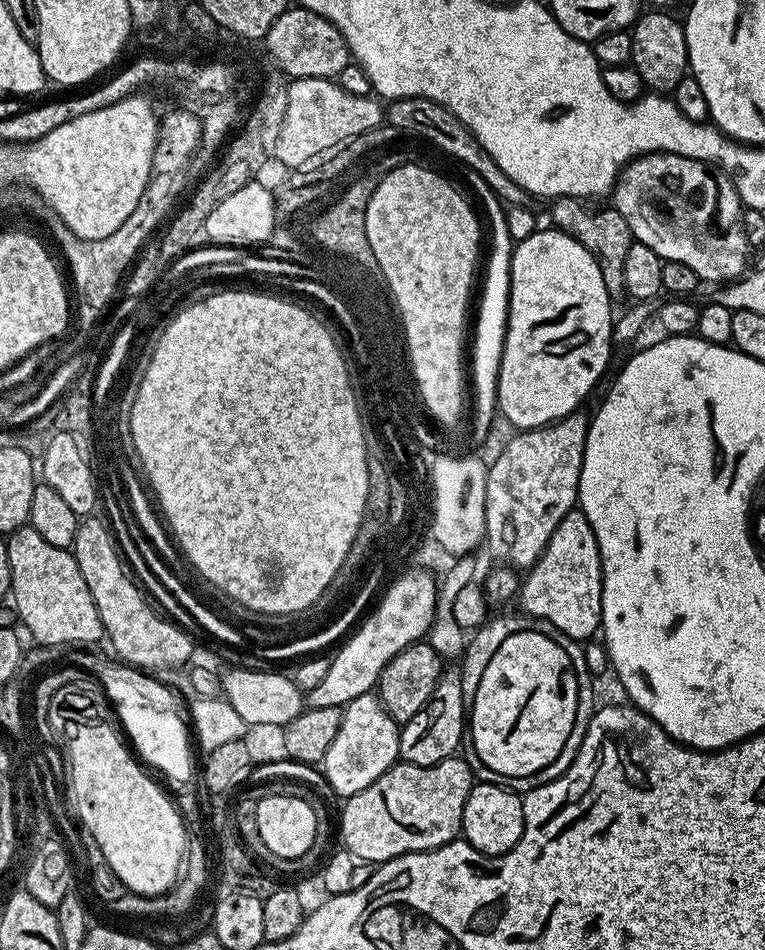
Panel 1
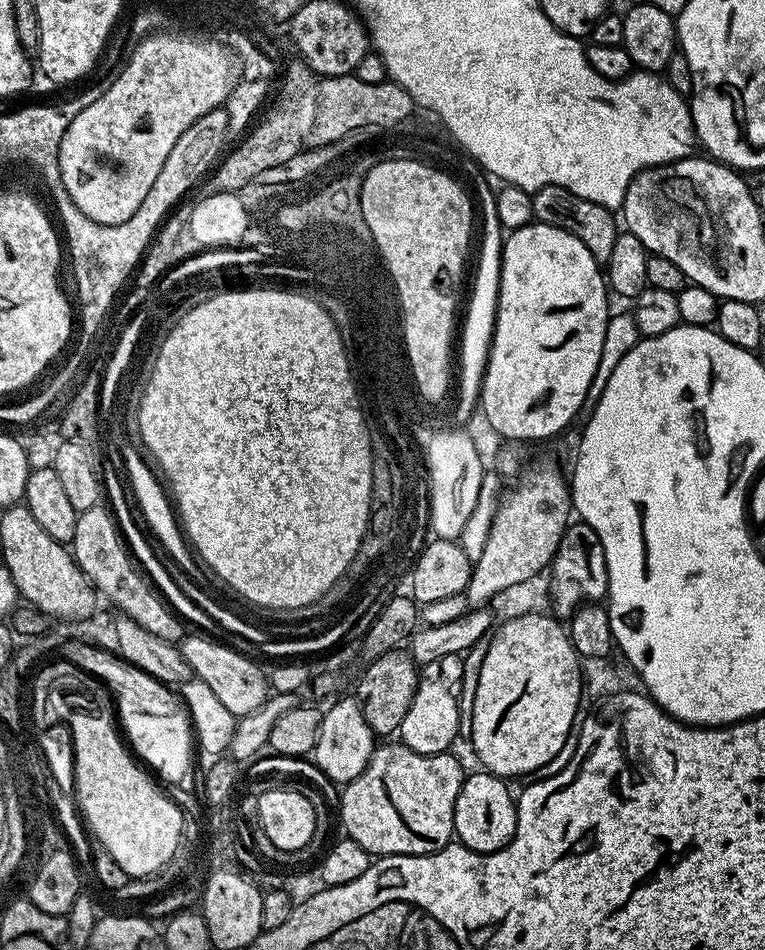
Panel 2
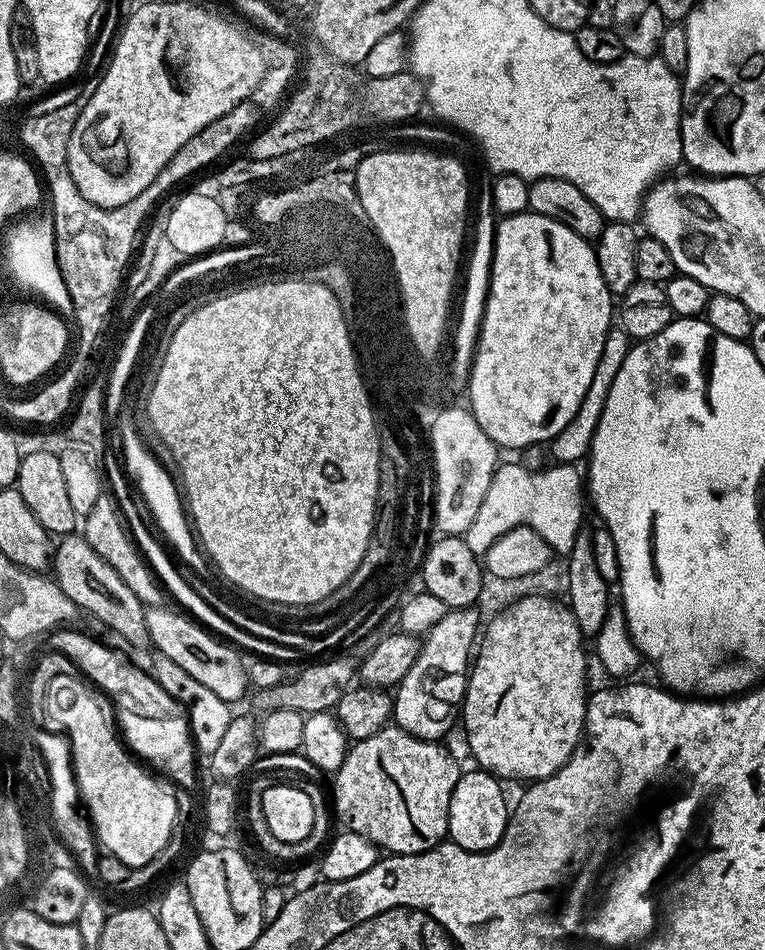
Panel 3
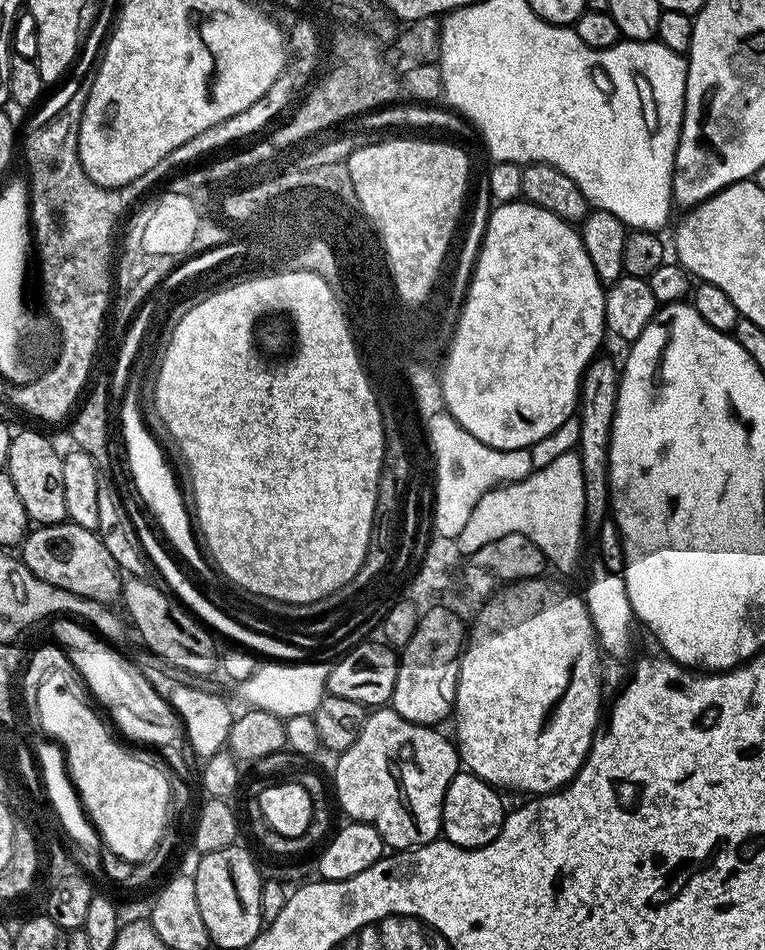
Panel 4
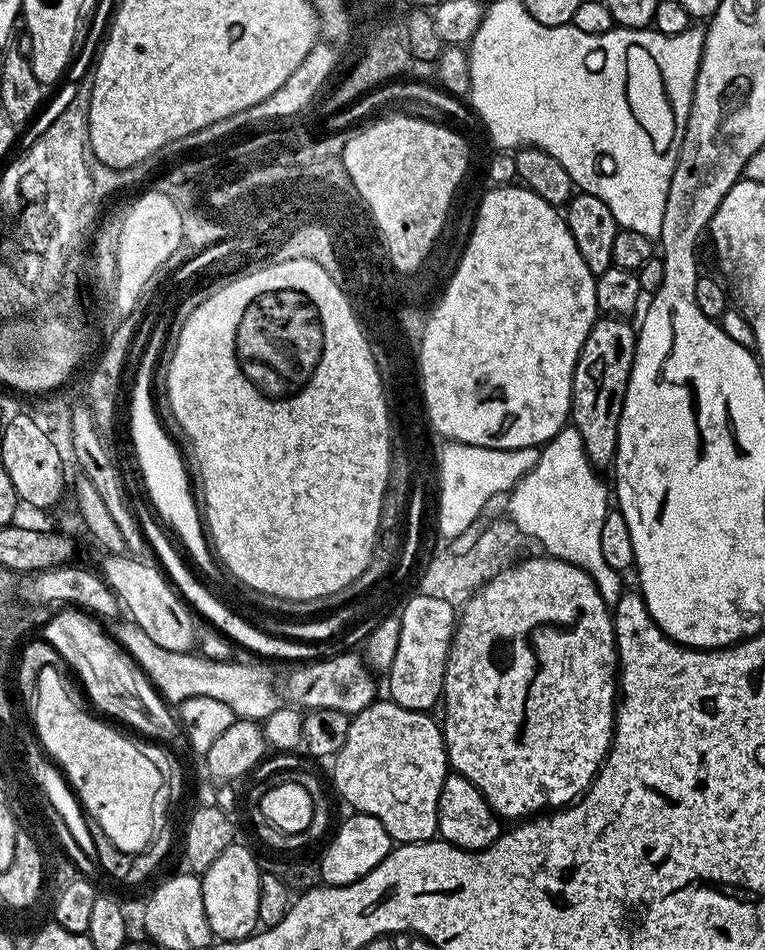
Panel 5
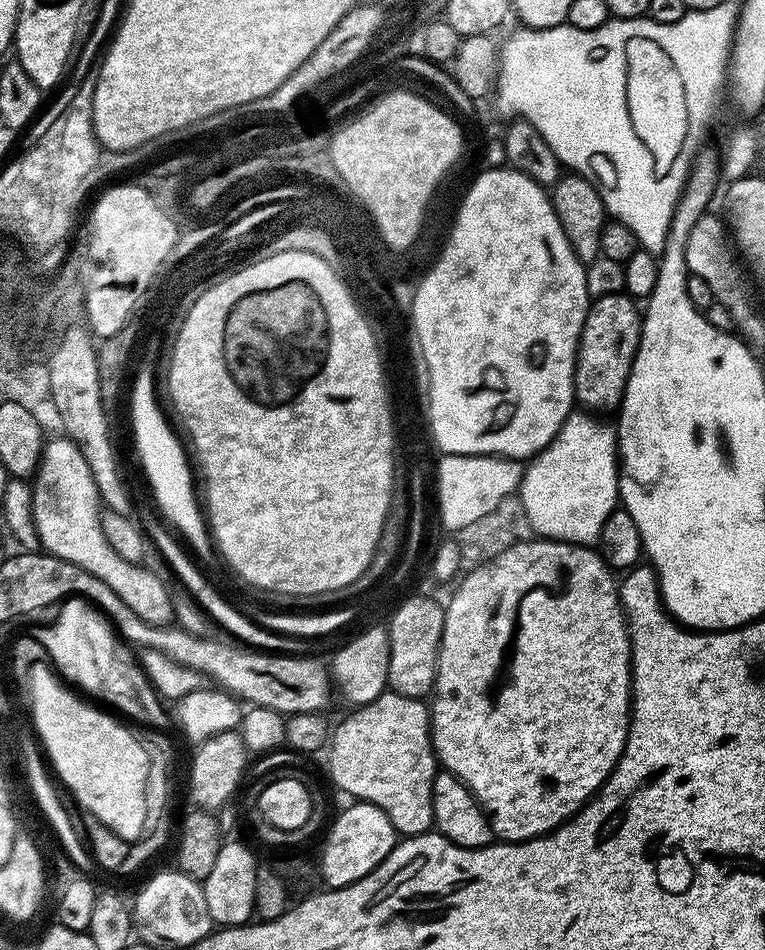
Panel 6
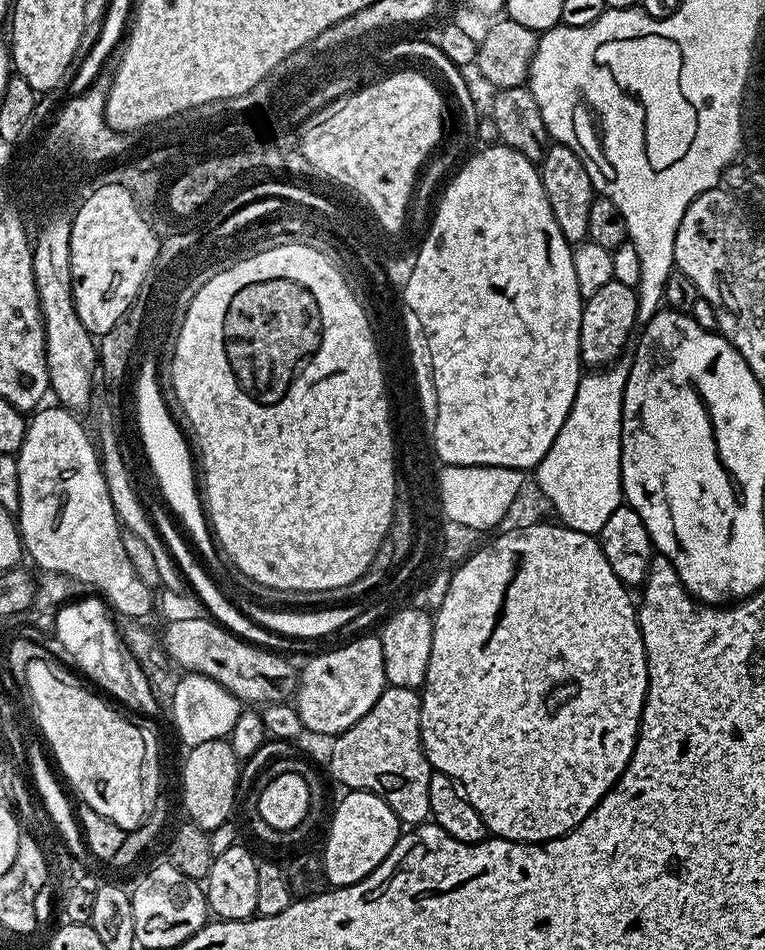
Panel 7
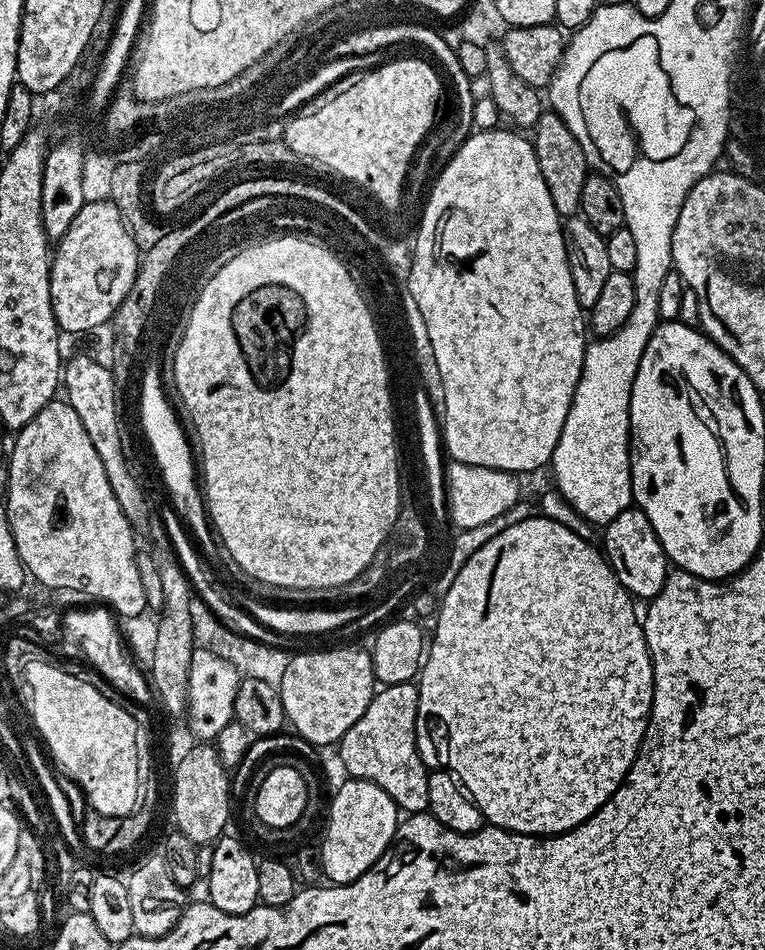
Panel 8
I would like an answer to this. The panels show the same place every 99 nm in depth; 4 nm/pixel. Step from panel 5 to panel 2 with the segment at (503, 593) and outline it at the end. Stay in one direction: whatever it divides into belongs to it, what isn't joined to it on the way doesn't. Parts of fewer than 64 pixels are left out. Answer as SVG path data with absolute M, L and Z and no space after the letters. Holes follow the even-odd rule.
M543 612L522 614L522 618L503 621L491 633L490 639L487 641L487 644L489 643L488 649L485 650L484 657L480 660L480 673L476 676L476 689L472 692L472 748L476 751L477 758L484 763L481 765L498 777L524 776L527 772L536 772L539 768L546 767L563 750L568 735L571 732L573 735L574 725L577 723L576 711L580 708L580 696L582 697L581 658L577 655L574 645L572 645L569 629L563 623L560 625L559 622L561 623L555 615Z

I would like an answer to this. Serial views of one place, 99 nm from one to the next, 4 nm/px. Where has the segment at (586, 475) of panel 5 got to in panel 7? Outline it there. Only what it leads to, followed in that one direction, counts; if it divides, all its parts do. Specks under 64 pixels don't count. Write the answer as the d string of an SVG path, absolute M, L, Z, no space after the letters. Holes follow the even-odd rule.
M620 362L581 375L562 430L534 469L534 479L565 528L599 534L610 514L622 506L622 410L628 370L629 365Z

